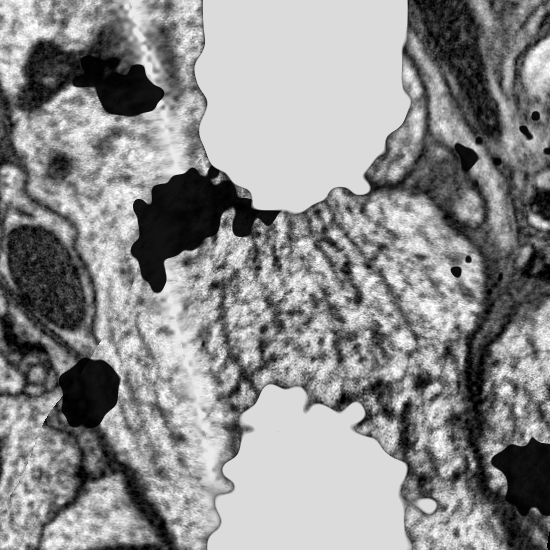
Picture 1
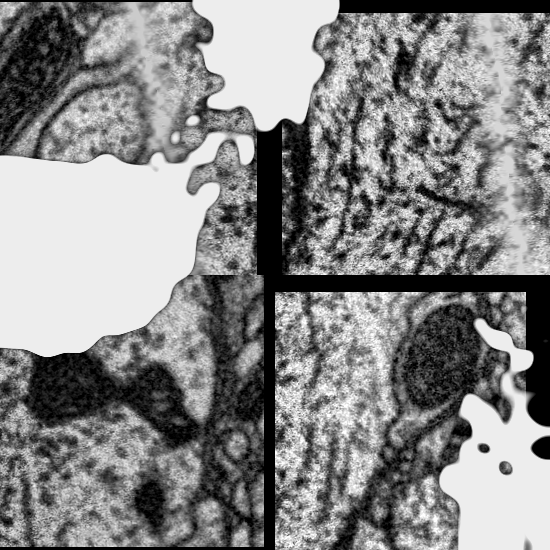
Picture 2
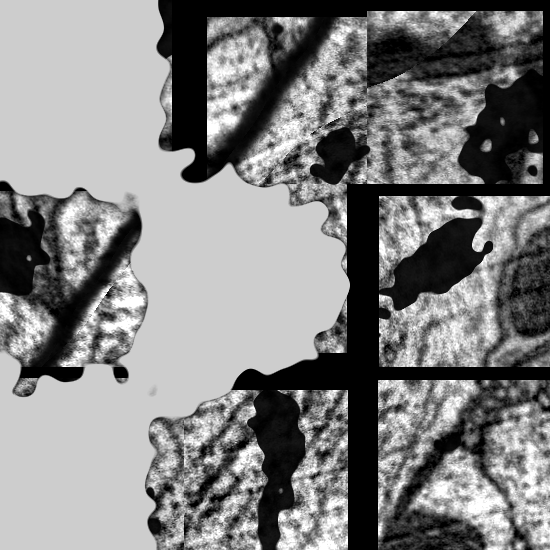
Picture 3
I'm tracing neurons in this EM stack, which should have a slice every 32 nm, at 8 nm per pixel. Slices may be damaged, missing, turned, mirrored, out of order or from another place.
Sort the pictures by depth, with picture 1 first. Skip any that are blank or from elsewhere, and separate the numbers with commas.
1, 2, 3

